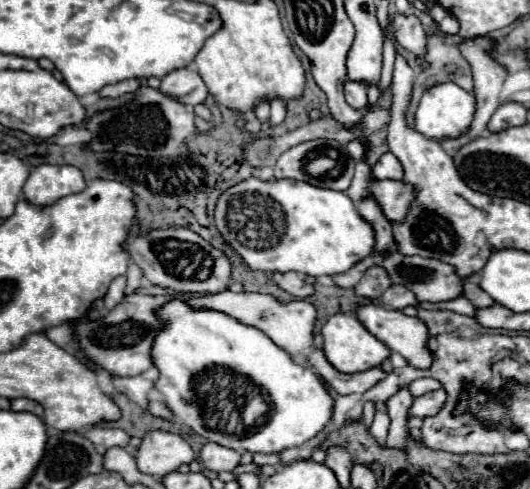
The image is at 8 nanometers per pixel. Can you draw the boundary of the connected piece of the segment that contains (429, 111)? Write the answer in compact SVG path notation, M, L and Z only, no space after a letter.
M439 84L437 88L429 88L429 92L425 92L419 102L415 114L415 130L437 142L447 138L459 138L469 130L473 122L475 104L475 96L463 88L457 88L457 84Z

